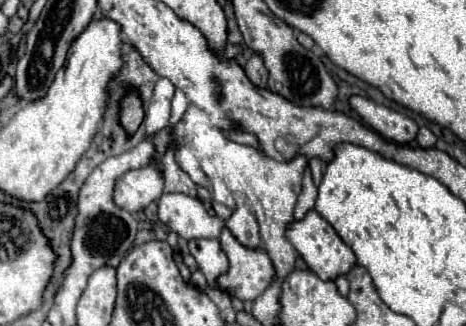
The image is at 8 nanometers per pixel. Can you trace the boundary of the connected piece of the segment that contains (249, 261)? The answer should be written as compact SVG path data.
M223 228L219 244L227 254L229 270L217 278L217 286L231 298L239 298L243 302L255 300L271 284L271 278L275 278L271 258L267 258L267 252L263 248L247 250L235 242L233 234L227 228Z

